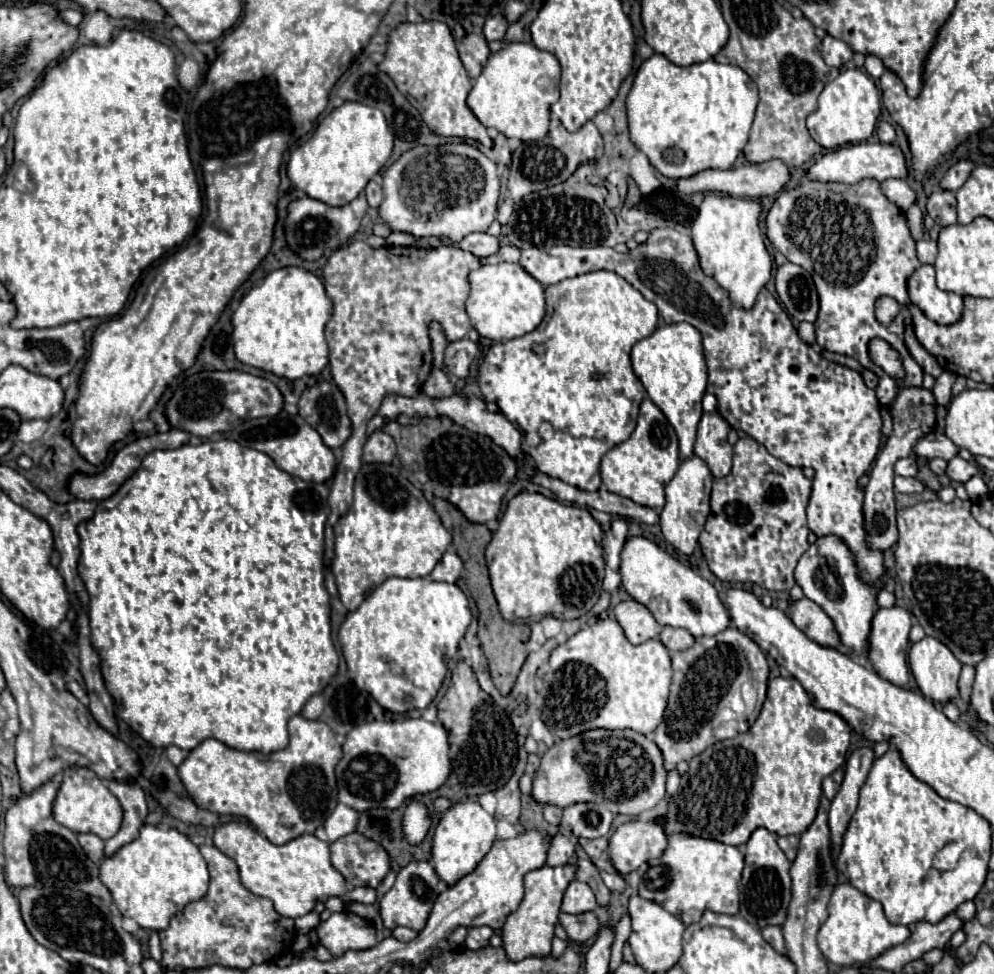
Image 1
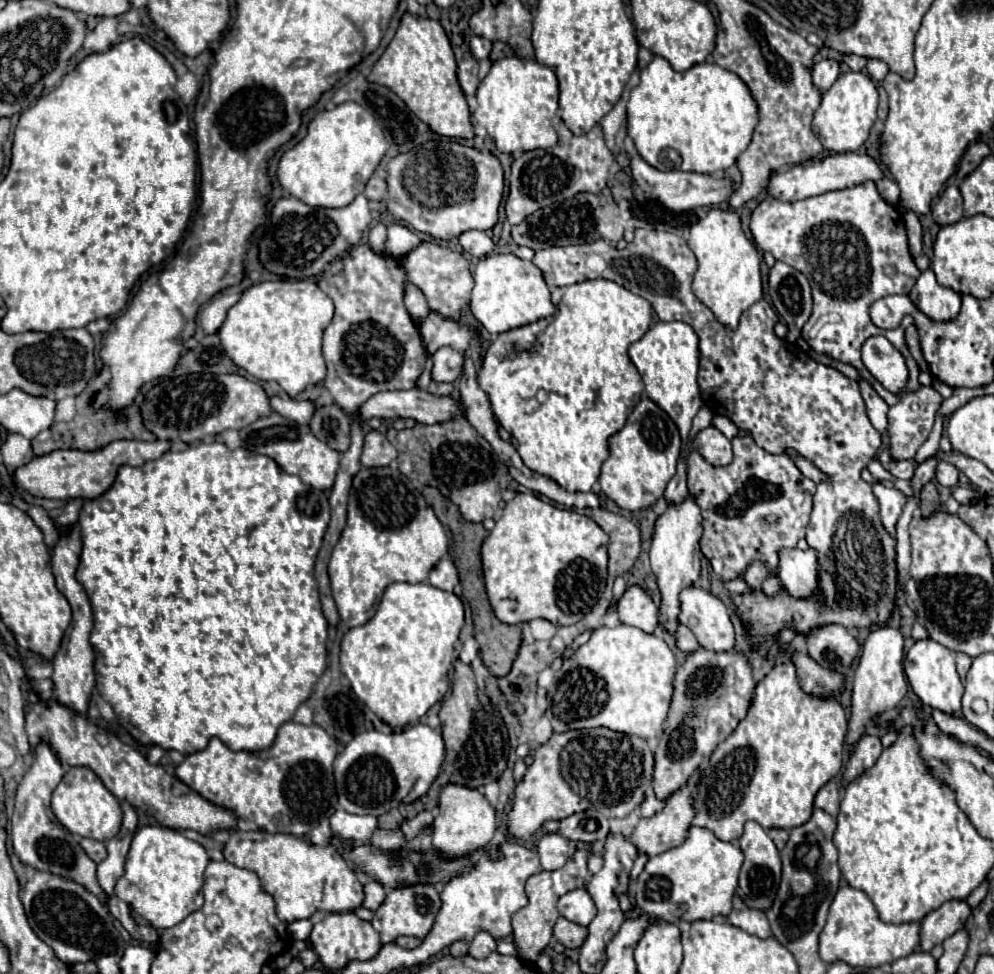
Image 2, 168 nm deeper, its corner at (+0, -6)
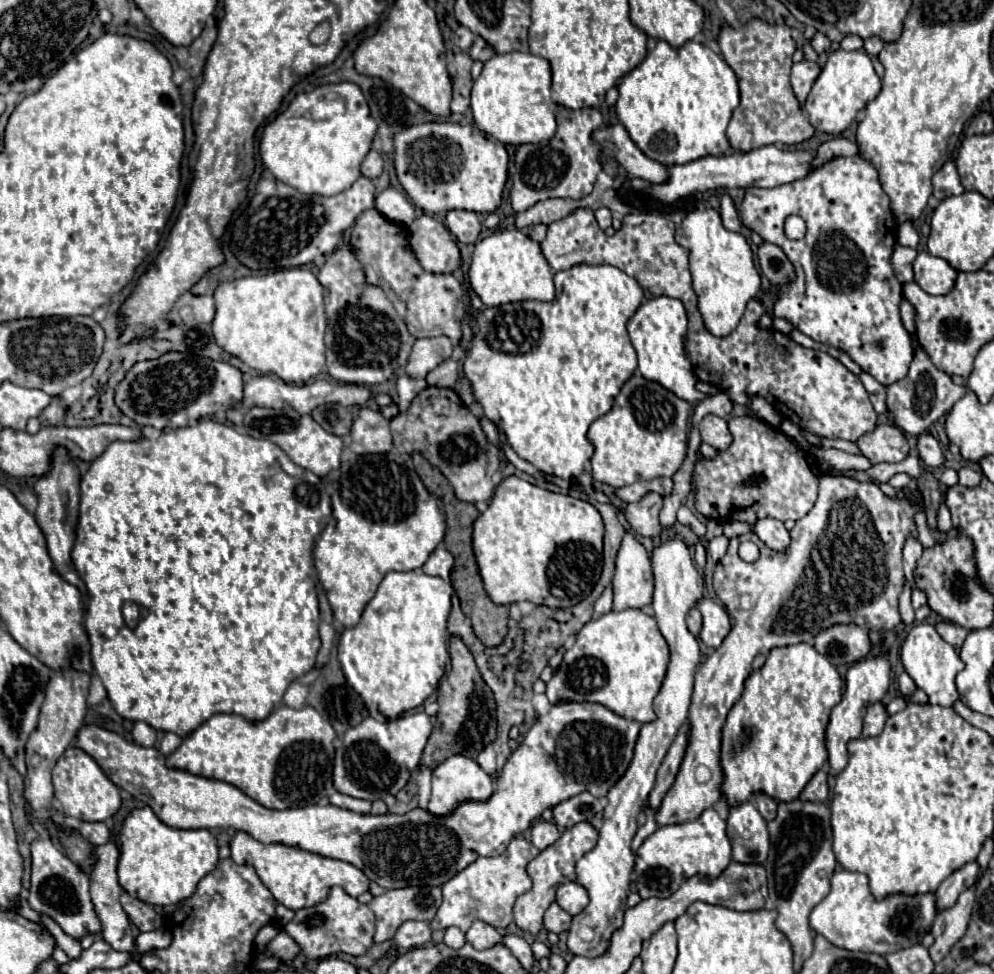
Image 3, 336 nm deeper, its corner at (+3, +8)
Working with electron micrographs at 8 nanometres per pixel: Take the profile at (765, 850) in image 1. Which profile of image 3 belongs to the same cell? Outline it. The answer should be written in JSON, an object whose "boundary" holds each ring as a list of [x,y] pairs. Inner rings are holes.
{"boundary":[[[753,801],[729,811],[727,835],[733,845],[733,861],[745,865],[765,865],[769,853],[769,831],[767,821],[763,821]]]}

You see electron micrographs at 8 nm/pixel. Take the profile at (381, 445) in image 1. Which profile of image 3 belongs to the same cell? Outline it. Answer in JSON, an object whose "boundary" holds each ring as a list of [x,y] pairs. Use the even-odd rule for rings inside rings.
{"boundary":[[[363,407],[353,421],[351,439],[353,453],[387,453],[391,451],[389,421],[377,409]]]}

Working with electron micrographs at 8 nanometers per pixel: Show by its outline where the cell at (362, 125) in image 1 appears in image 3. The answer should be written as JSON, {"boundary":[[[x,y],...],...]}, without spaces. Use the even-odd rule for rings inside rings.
{"boundary":[[[355,83],[323,85],[311,93],[299,93],[285,113],[277,115],[261,135],[261,159],[263,165],[283,183],[299,189],[301,193],[315,193],[331,197],[349,189],[353,181],[361,177],[361,163],[371,149],[371,141],[377,133],[377,121],[371,117],[369,105]]]}

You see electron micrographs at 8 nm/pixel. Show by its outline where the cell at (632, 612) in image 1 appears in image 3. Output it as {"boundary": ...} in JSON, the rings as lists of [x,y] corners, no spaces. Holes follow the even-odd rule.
{"boundary":[[[627,531],[617,553],[617,567],[613,577],[613,609],[643,609],[653,599],[651,561],[643,545],[639,545]]]}

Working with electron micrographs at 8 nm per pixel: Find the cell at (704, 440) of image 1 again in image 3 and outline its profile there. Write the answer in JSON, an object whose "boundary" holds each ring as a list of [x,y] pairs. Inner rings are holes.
{"boundary":[[[717,415],[703,417],[699,431],[701,431],[701,439],[717,451],[723,451],[731,445],[731,433],[727,429],[727,421],[717,417]]]}

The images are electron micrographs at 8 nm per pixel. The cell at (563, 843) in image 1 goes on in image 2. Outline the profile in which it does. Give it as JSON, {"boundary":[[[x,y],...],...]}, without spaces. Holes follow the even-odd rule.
{"boundary":[[[546,833],[540,841],[538,841],[538,855],[540,855],[540,863],[546,871],[554,871],[560,869],[568,857],[570,857],[570,845],[566,839],[562,839],[562,835],[558,833]]]}

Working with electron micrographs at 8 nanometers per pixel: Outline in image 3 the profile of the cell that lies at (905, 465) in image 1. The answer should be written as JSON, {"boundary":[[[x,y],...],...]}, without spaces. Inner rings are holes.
{"boundary":[[[877,425],[857,441],[861,453],[871,463],[899,463],[907,457],[909,445],[901,429],[895,425]]]}

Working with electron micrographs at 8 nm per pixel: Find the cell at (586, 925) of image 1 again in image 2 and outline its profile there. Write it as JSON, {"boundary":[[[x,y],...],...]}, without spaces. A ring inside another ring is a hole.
{"boundary":[[[558,917],[556,925],[554,925],[554,939],[558,943],[562,943],[564,947],[578,949],[586,939],[586,927],[576,925],[564,917]]]}

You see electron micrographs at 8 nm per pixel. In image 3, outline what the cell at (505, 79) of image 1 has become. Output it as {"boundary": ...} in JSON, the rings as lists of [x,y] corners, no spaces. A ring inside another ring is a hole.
{"boundary":[[[533,53],[493,55],[485,61],[481,75],[473,83],[471,109],[475,123],[493,139],[509,145],[541,143],[555,135],[555,115],[549,109],[551,101],[551,65],[547,59]]]}

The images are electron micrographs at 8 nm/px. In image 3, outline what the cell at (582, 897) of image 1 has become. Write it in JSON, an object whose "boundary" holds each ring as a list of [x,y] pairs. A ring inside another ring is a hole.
{"boundary":[[[569,881],[569,883],[559,885],[559,889],[557,889],[557,903],[569,915],[579,915],[589,903],[589,895],[587,895],[585,887],[579,881]]]}

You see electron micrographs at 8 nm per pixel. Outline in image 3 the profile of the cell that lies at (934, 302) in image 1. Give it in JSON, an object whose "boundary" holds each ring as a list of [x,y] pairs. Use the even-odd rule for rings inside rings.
{"boundary":[[[927,251],[919,253],[913,261],[915,283],[929,295],[947,295],[957,279],[957,271],[941,257],[933,257]]]}

